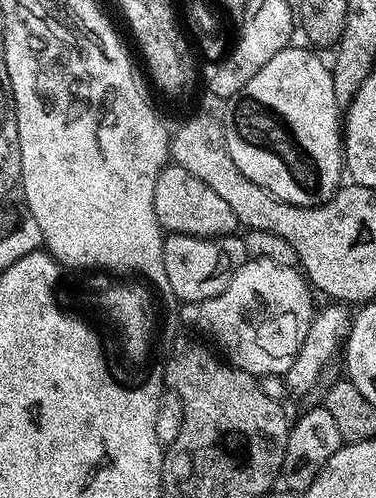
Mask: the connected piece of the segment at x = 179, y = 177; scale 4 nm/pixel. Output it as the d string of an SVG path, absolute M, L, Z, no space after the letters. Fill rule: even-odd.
M174 165L164 167L157 177L157 185L153 189L153 209L157 213L160 227L173 235L216 239L222 235L236 234L241 227L237 221L237 213L233 213L231 206L214 189L209 189L205 181L193 177L189 169Z

